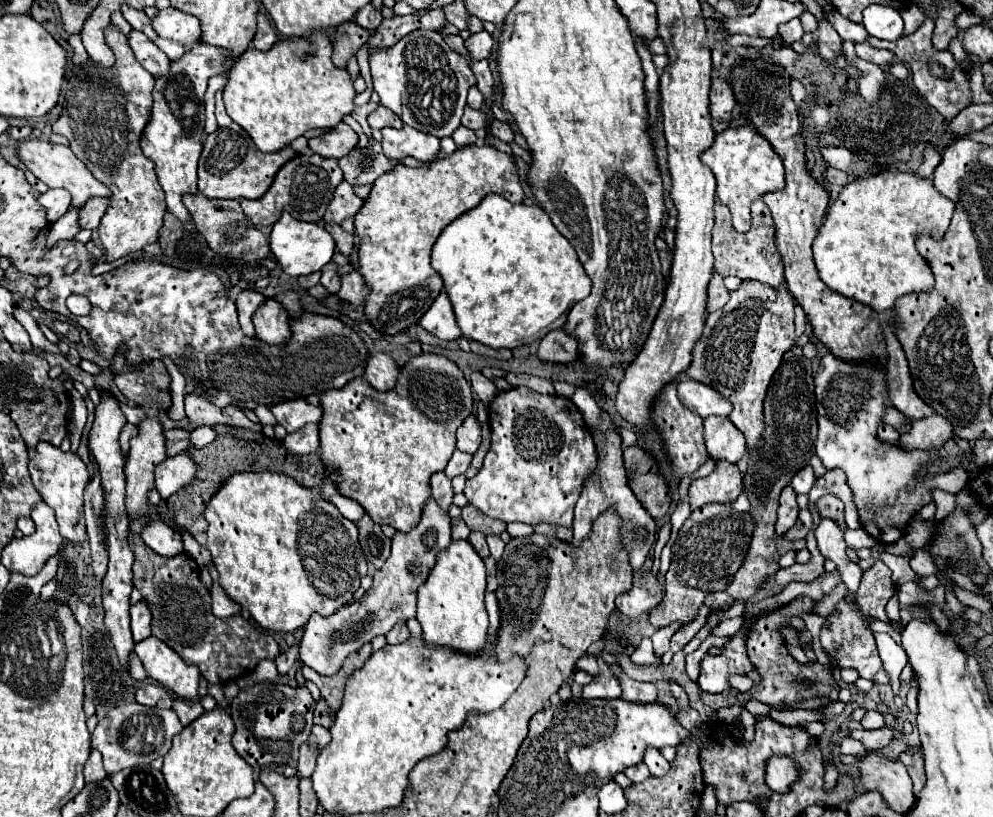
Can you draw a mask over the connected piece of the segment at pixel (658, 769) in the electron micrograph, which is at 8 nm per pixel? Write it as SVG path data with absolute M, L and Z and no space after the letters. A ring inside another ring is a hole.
M649 747L649 751L645 751L643 763L649 767L651 775L655 777L663 777L669 771L669 761L665 761L665 757L655 747Z

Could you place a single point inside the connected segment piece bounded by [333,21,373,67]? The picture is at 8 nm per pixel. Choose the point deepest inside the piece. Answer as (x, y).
(349, 37)

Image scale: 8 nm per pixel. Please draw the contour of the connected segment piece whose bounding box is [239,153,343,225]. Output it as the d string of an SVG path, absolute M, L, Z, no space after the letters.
M297 155L295 159L291 159L289 163L285 163L273 185L269 187L269 191L257 199L257 201L247 201L241 199L241 207L245 211L245 217L249 217L249 221L253 225L273 225L283 211L289 211L291 217L299 219L299 221L309 221L309 223L319 223L323 219L323 213L327 209L327 205L333 199L333 191L335 187L343 181L343 173L339 169L337 159L327 159L321 155Z

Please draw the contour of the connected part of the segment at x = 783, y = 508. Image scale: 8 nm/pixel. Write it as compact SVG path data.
M785 487L781 497L779 497L779 509L777 509L777 523L775 523L775 533L779 537L785 535L787 529L791 529L797 521L797 501L795 501L795 491L793 487Z

